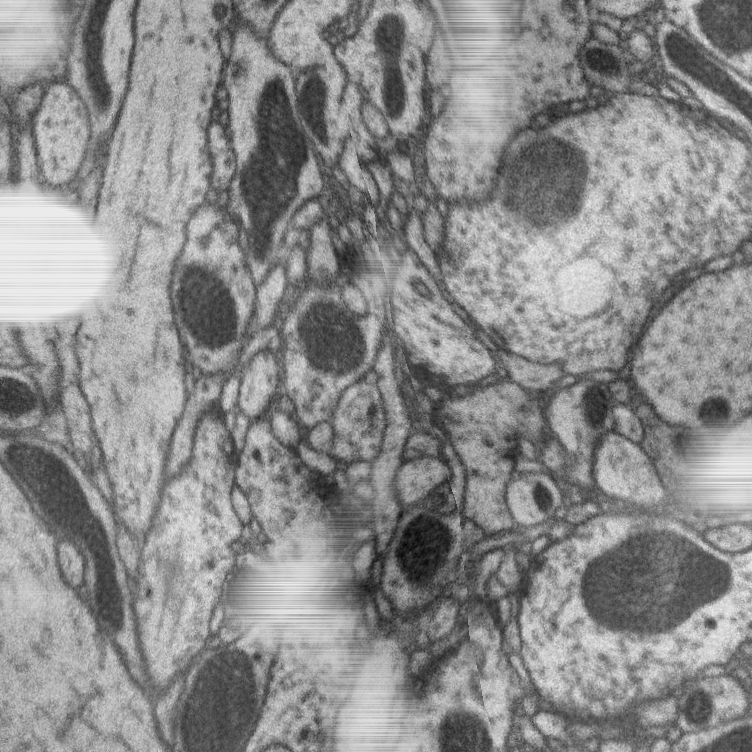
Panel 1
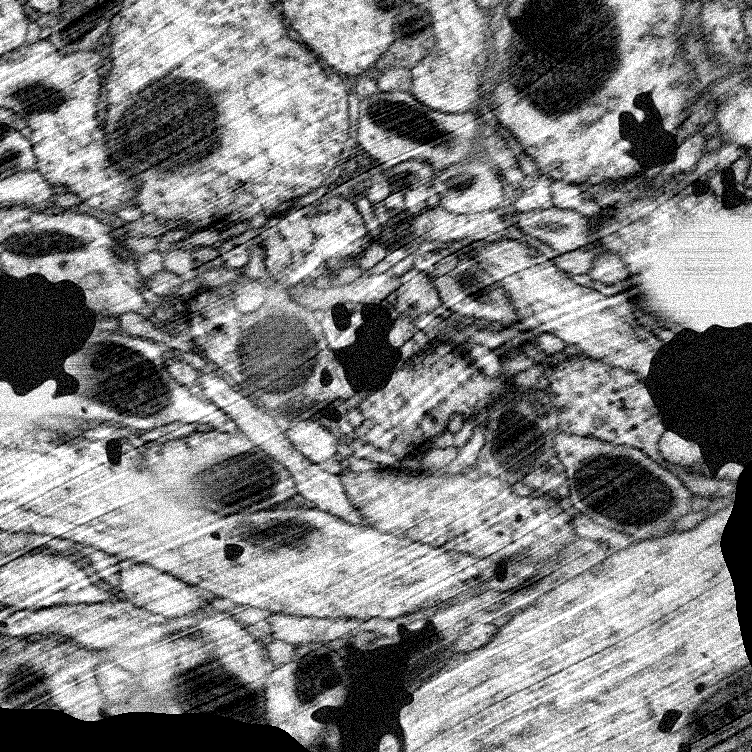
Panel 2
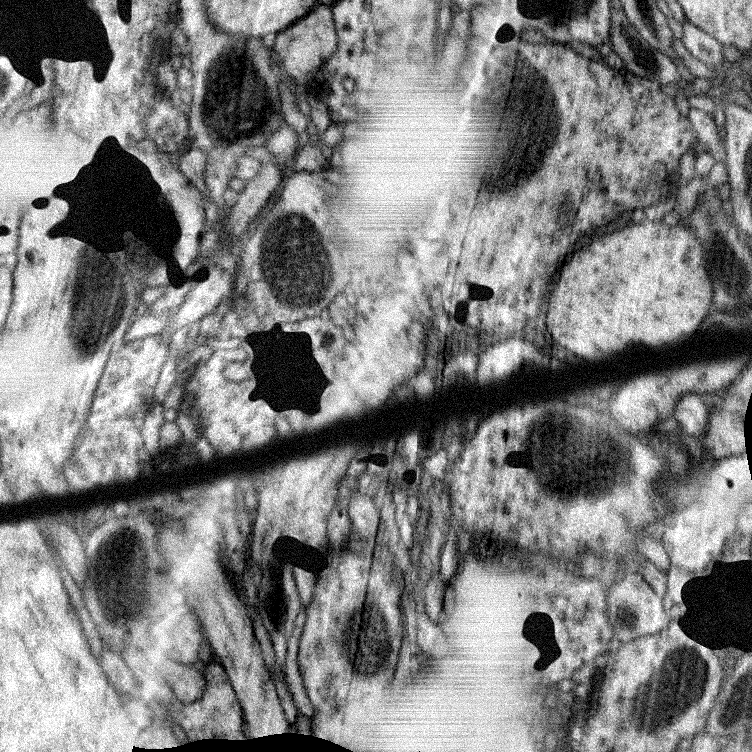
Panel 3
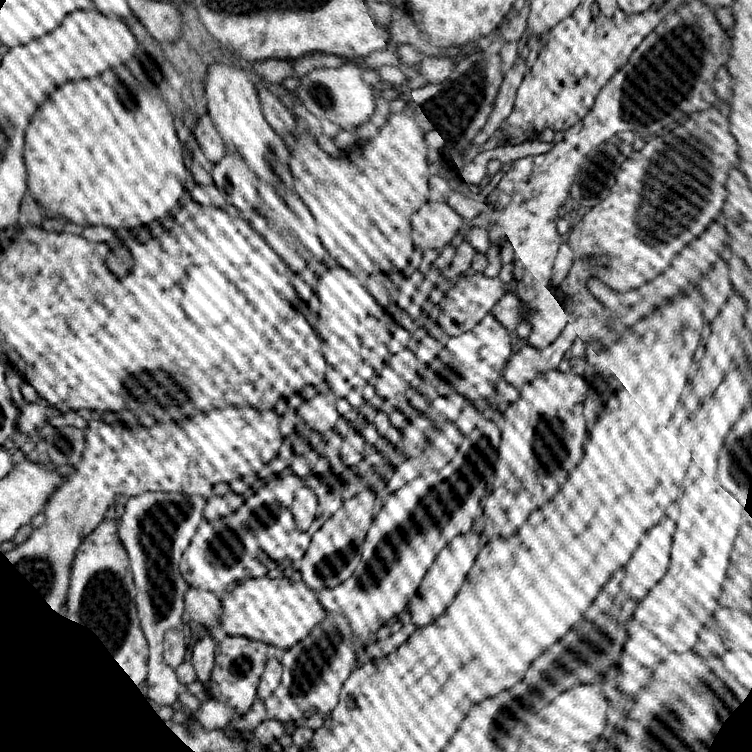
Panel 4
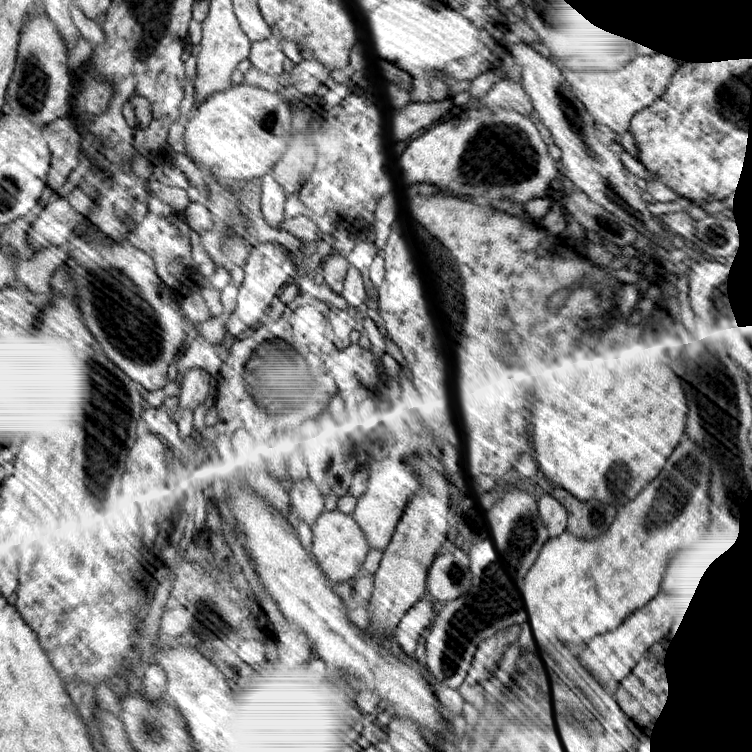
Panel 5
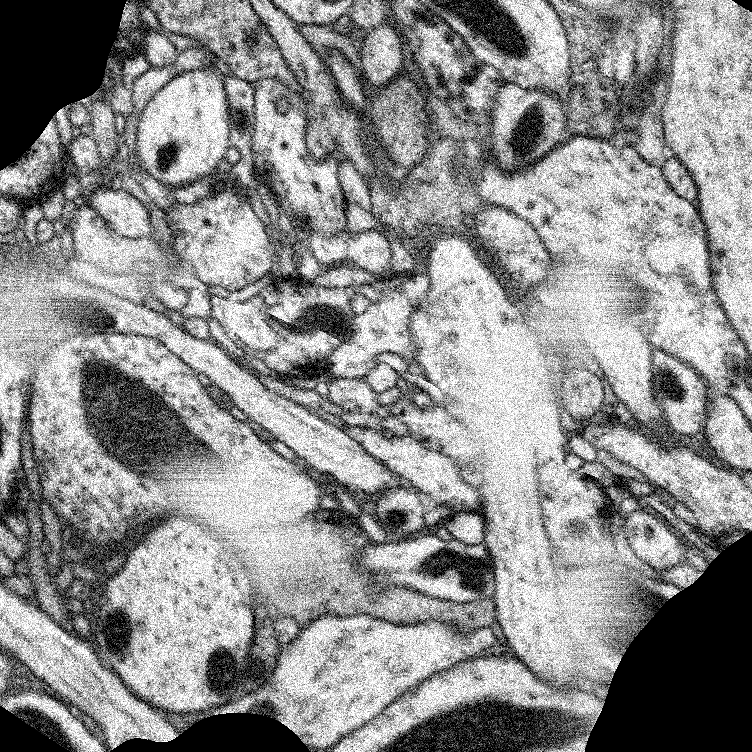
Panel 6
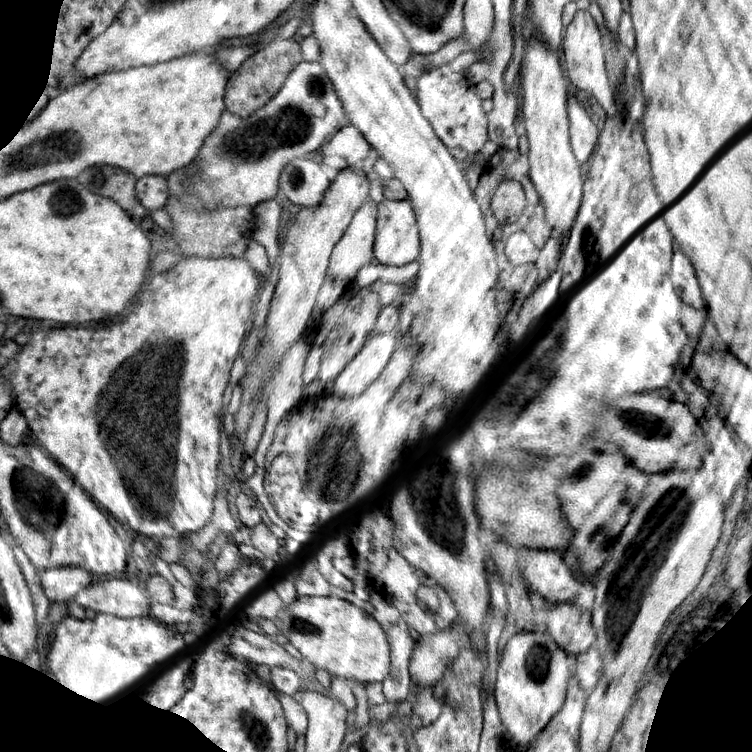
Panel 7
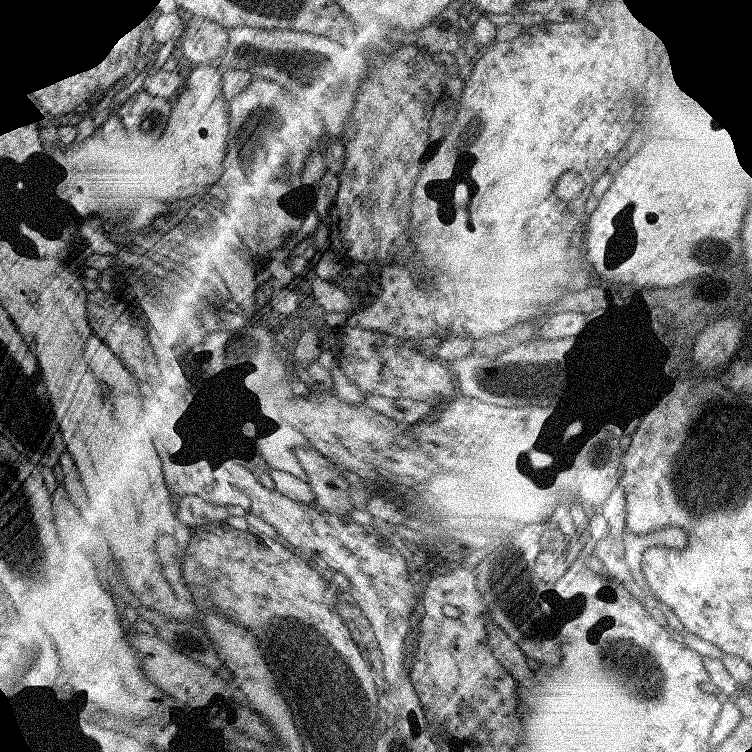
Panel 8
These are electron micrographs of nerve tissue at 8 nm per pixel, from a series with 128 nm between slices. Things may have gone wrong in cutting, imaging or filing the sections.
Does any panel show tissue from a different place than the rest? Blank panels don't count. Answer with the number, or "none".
none

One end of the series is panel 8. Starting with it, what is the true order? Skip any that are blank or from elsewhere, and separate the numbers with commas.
8, 4, 1, 2, 3, 5, 7, 6

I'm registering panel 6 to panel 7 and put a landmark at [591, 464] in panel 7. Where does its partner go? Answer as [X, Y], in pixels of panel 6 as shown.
[481, 102]

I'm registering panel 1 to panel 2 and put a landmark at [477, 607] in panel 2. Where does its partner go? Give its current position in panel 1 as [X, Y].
[106, 553]

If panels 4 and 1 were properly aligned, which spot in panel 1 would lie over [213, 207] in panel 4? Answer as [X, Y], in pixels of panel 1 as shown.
[608, 366]

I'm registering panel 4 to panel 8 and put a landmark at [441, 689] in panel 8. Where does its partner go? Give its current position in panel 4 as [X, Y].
[585, 80]

